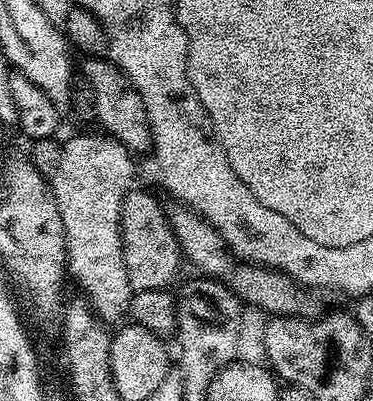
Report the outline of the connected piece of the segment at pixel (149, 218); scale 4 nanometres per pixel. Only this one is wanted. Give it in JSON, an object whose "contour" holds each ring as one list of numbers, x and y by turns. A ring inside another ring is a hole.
{"contour":[[139,188,128,191,122,204,120,235,122,256,126,260,126,276,130,276,133,291,171,287,172,277,179,272,182,263,180,244,168,222,166,209,150,191]]}

